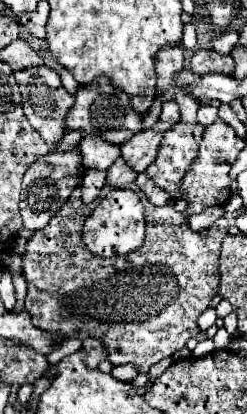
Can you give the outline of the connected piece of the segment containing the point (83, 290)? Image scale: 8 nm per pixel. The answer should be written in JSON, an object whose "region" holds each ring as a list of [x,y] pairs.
{"region":[[[77,188],[69,202],[55,214],[55,218],[51,218],[43,230],[33,232],[33,236],[27,240],[23,254],[23,276],[27,280],[25,310],[31,314],[33,326],[61,338],[95,338],[109,348],[111,364],[131,362],[139,368],[139,372],[149,372],[153,364],[185,348],[187,340],[199,334],[197,318],[219,290],[219,250],[223,238],[228,235],[228,220],[225,216],[219,218],[213,228],[209,228],[213,232],[201,236],[189,228],[185,216],[171,204],[159,208],[146,198],[146,234],[141,250],[135,250],[129,256],[97,258],[85,250],[81,228],[91,210],[98,206],[100,198],[89,205],[81,204],[79,198],[81,194]]]}

